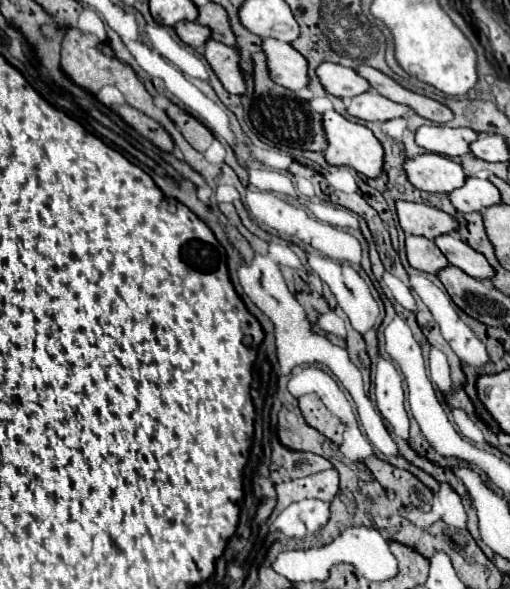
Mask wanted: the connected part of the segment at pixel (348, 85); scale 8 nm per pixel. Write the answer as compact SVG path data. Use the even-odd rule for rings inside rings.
M326 61L316 69L316 73L318 73L324 89L336 97L350 99L350 97L370 91L370 83L364 77L360 77L352 67L344 67L344 65Z

